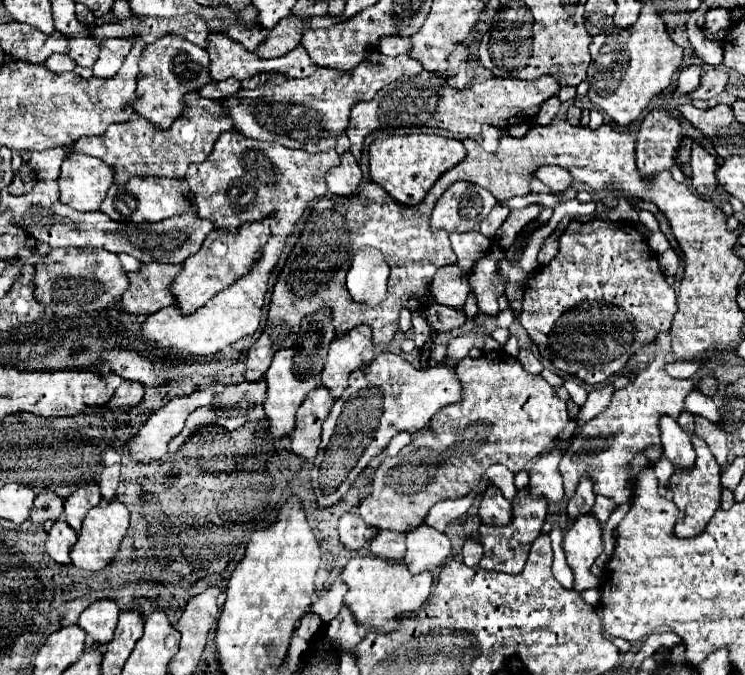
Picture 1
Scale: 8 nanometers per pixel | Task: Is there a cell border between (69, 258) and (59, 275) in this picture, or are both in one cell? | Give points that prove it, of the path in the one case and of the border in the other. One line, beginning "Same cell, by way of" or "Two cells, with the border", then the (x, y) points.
Same cell, by way of (66, 268)

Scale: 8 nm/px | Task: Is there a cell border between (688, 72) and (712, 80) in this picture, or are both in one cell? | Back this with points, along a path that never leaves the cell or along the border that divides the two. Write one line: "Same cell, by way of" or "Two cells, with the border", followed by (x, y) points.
Two cells, with the border (686, 99), (686, 96), (690, 92), (695, 91), (695, 89), (699, 87), (700, 78), (702, 77), (704, 71)

